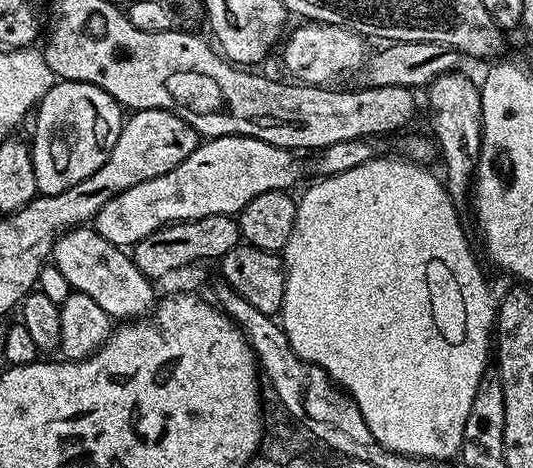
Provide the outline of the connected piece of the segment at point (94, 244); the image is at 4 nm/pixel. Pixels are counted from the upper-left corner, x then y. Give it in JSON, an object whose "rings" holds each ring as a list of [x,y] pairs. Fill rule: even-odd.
{"rings":[[[90,225],[76,226],[55,240],[50,261],[69,280],[72,291],[89,296],[112,320],[135,320],[156,305],[152,279],[137,268],[134,257],[126,249],[109,244]],[[148,309],[148,310],[147,310]]]}

